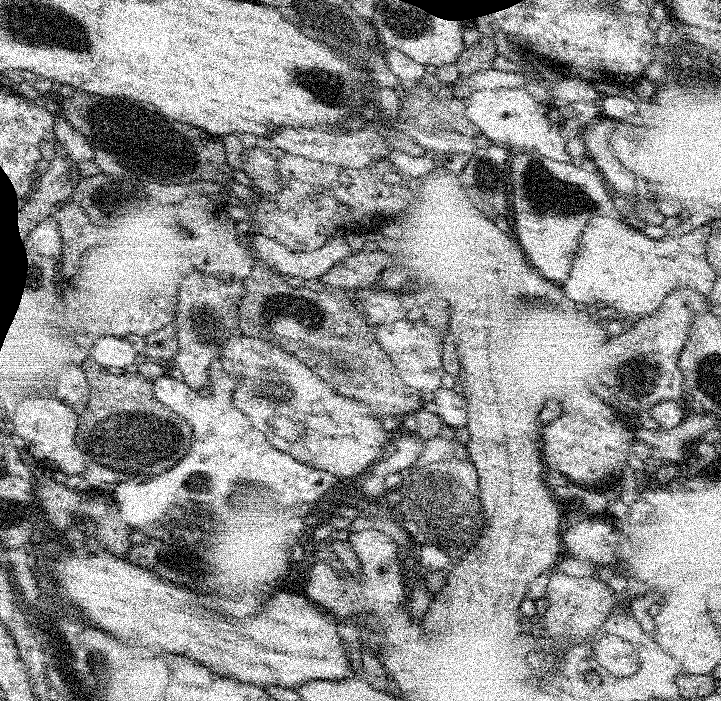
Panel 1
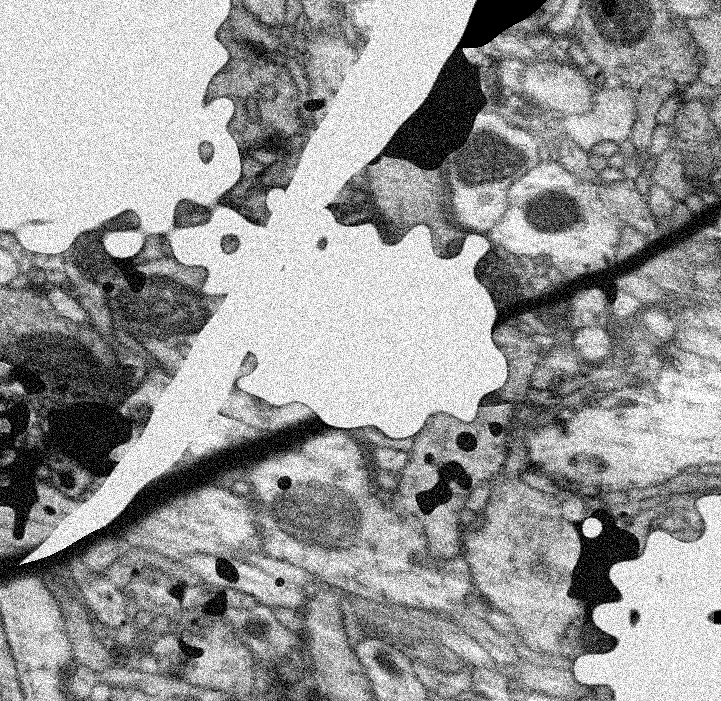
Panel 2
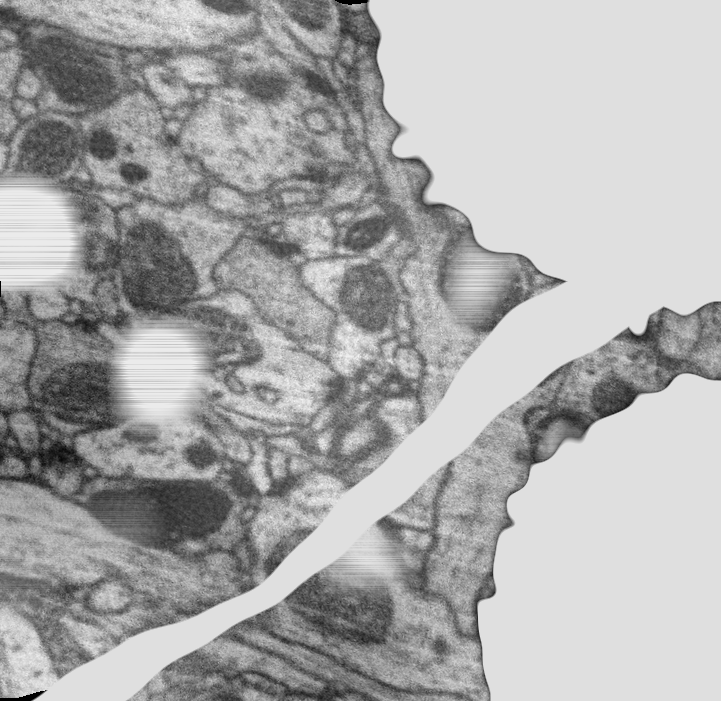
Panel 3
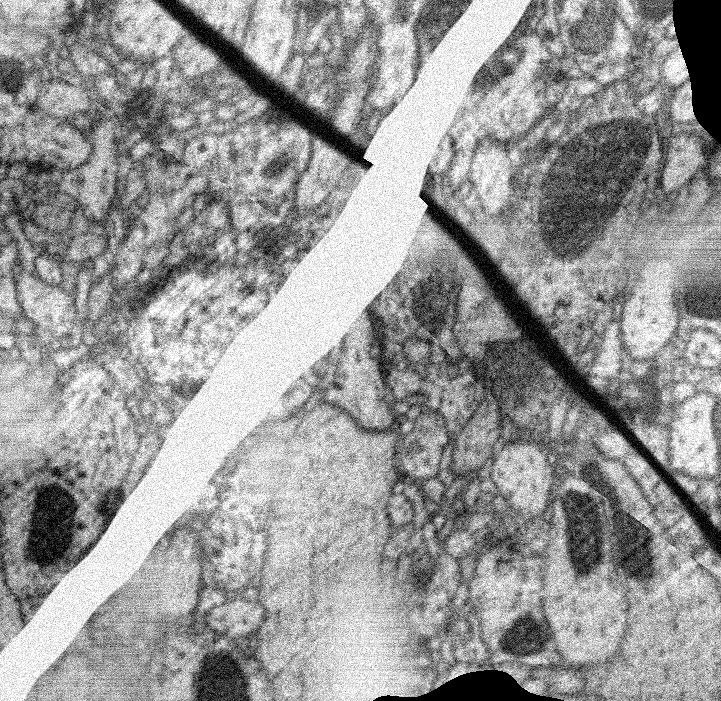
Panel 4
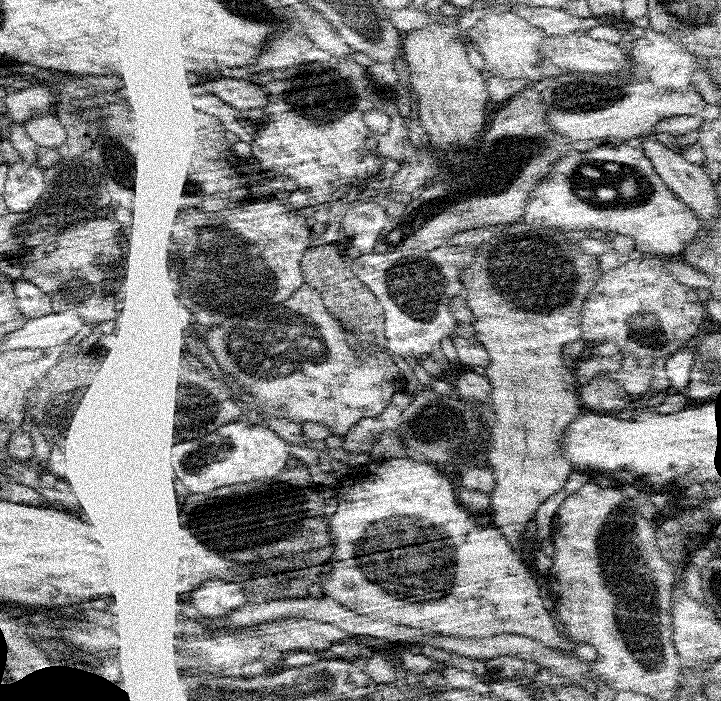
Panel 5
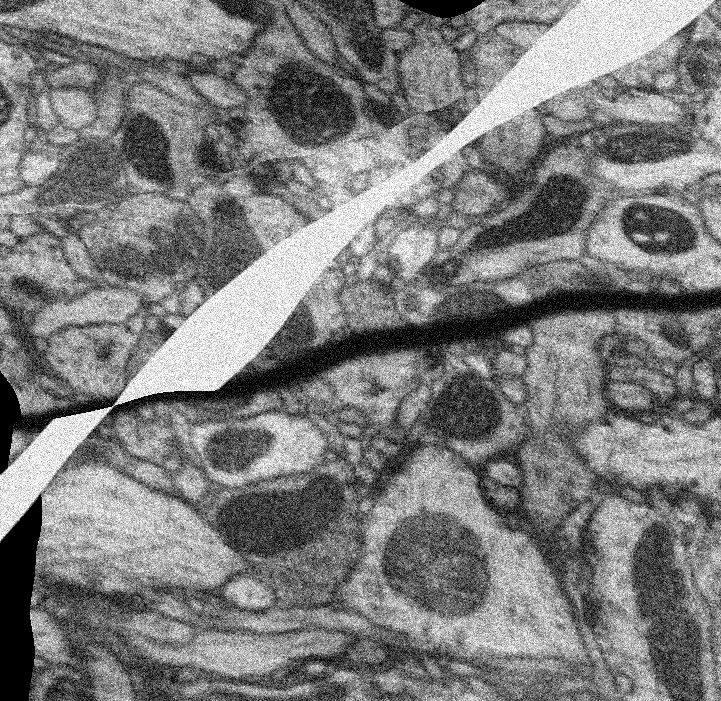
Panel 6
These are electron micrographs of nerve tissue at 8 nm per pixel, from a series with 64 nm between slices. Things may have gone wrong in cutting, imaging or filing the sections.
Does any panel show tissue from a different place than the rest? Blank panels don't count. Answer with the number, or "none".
4

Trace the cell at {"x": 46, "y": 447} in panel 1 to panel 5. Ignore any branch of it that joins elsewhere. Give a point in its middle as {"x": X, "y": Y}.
{"x": 2, "y": 383}

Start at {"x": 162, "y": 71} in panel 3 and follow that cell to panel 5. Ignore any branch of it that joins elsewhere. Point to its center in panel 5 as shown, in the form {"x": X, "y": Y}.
{"x": 199, "y": 97}

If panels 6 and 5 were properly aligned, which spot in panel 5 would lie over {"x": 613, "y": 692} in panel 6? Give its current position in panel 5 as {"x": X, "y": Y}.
{"x": 578, "y": 663}

